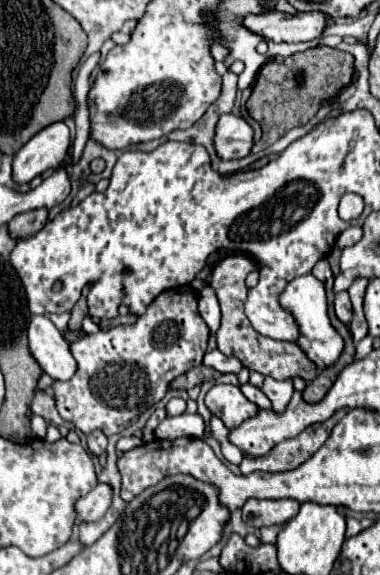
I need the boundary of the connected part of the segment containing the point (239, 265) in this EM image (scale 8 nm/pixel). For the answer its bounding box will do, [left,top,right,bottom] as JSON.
[211,255,317,383]

